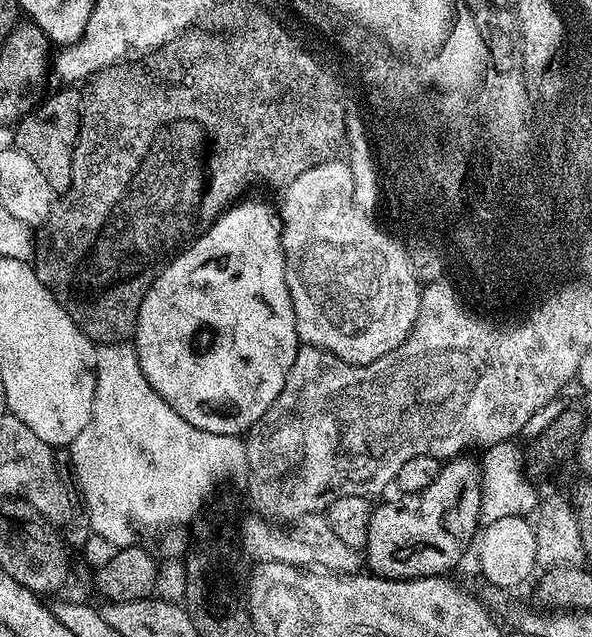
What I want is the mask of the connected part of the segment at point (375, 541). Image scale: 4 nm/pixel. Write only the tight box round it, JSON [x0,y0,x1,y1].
[366,457,480,579]

